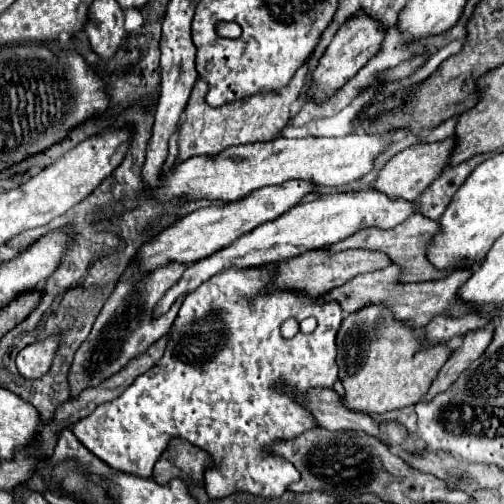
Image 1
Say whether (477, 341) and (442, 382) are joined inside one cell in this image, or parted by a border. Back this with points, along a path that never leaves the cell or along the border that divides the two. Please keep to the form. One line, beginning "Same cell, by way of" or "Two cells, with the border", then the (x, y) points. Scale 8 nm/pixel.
Same cell, by way of (458, 361)

